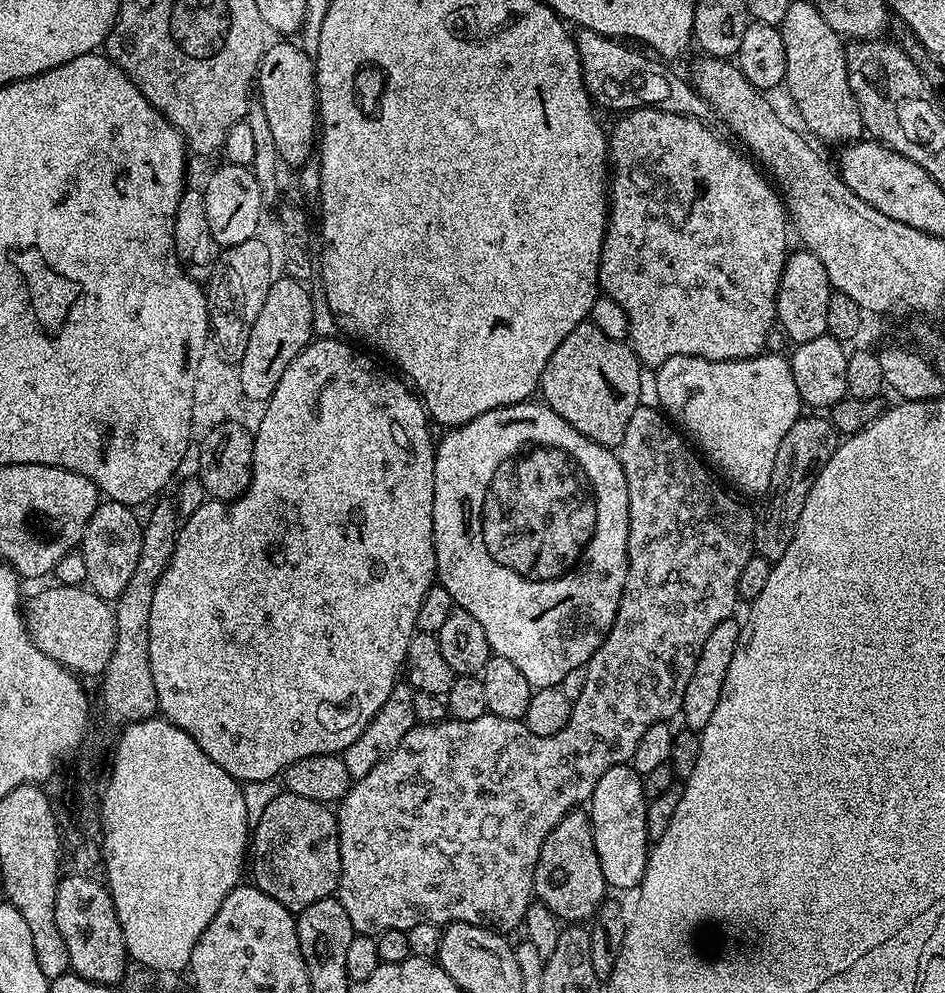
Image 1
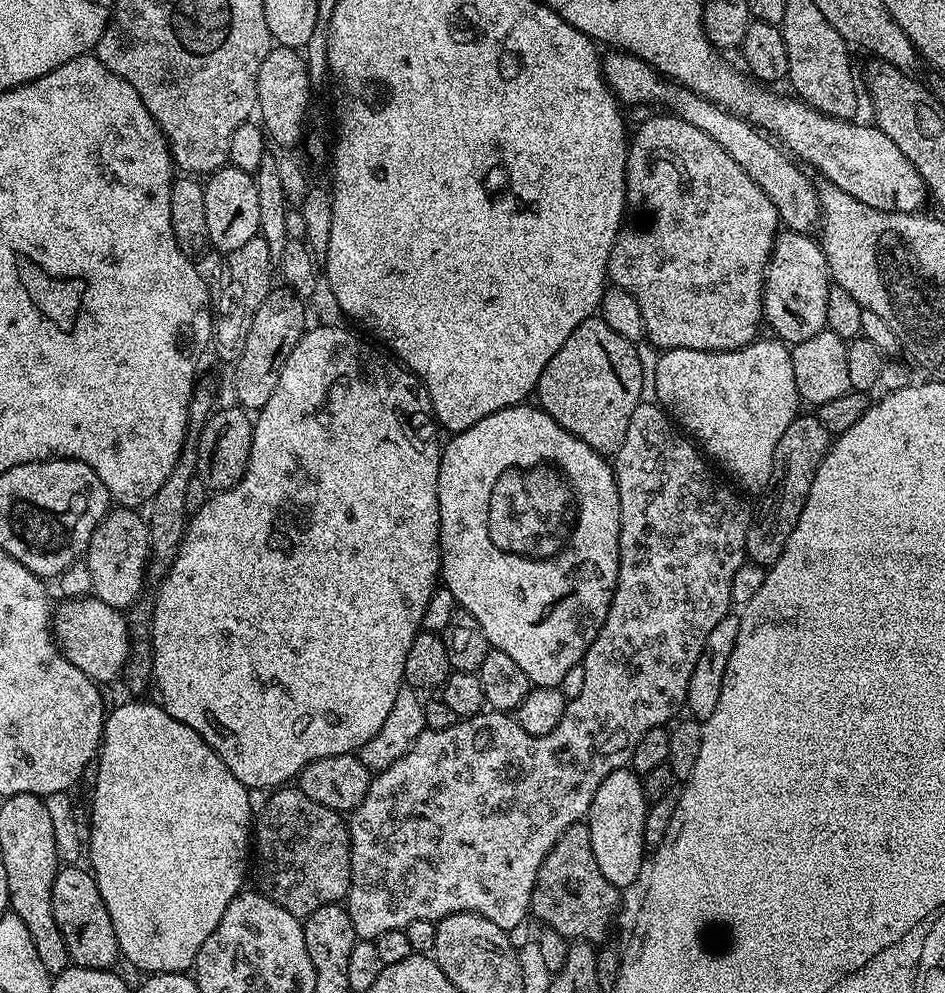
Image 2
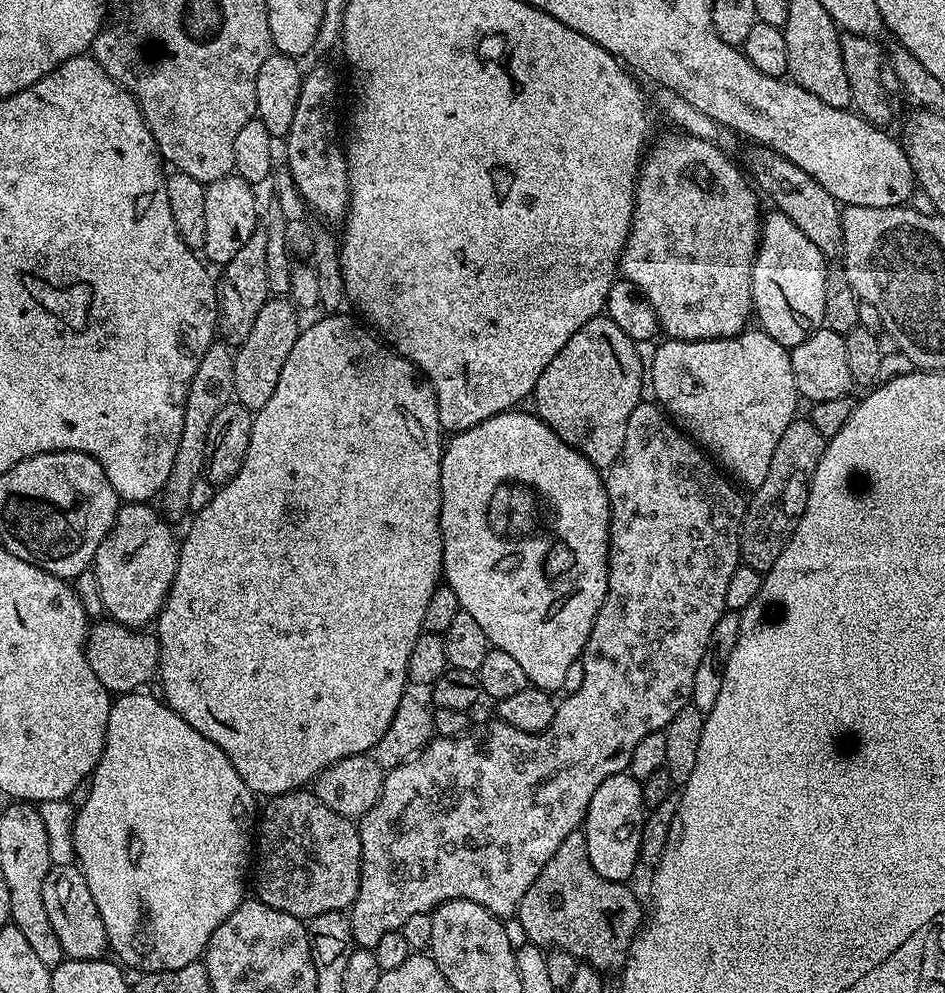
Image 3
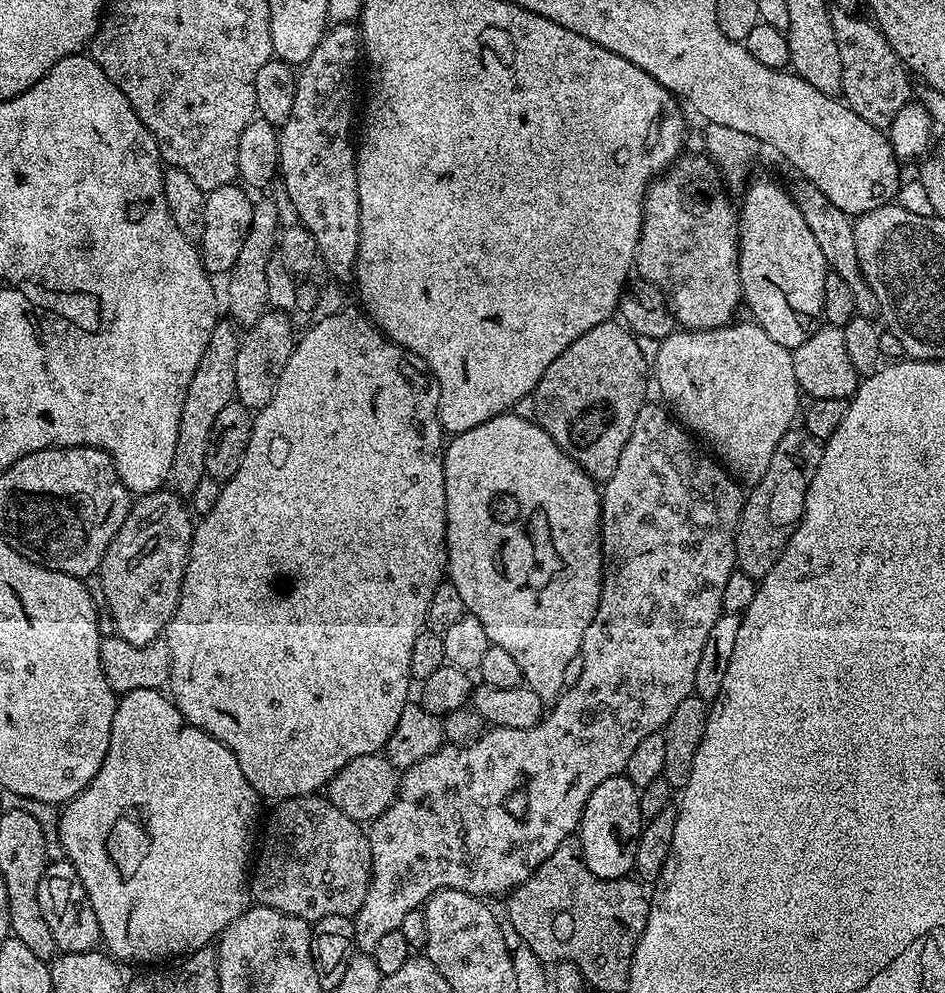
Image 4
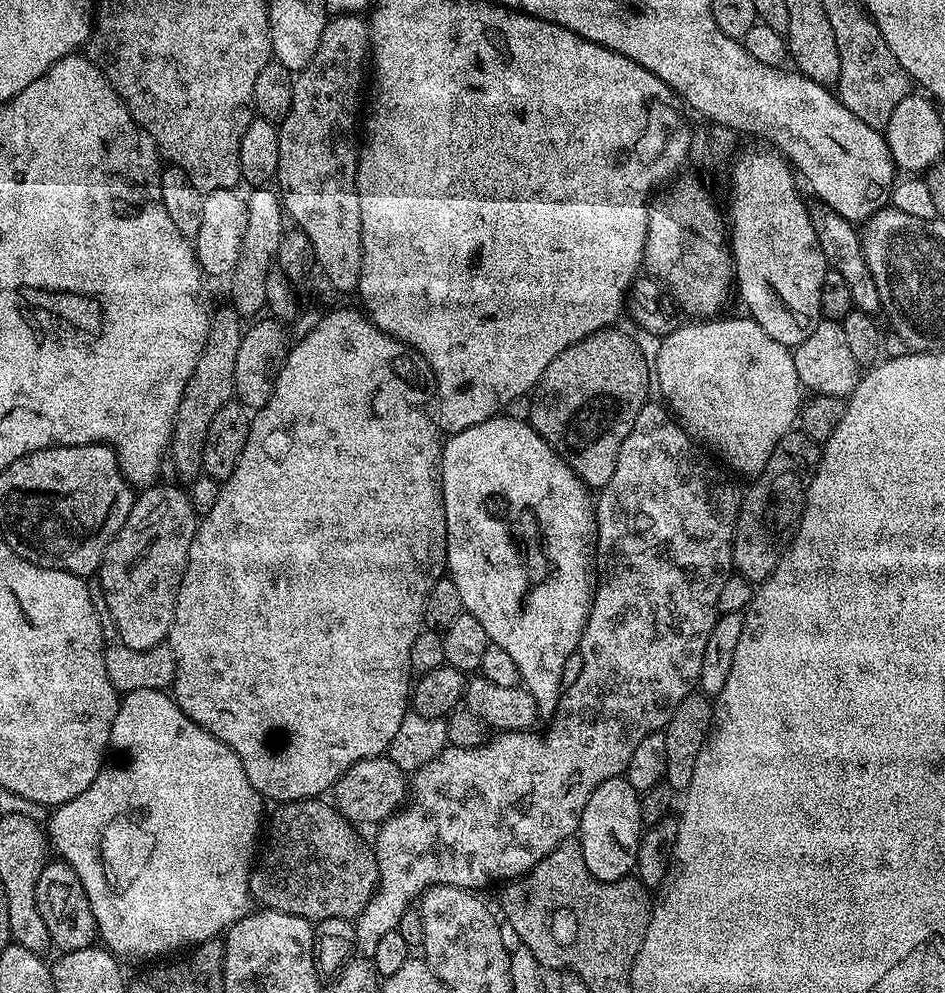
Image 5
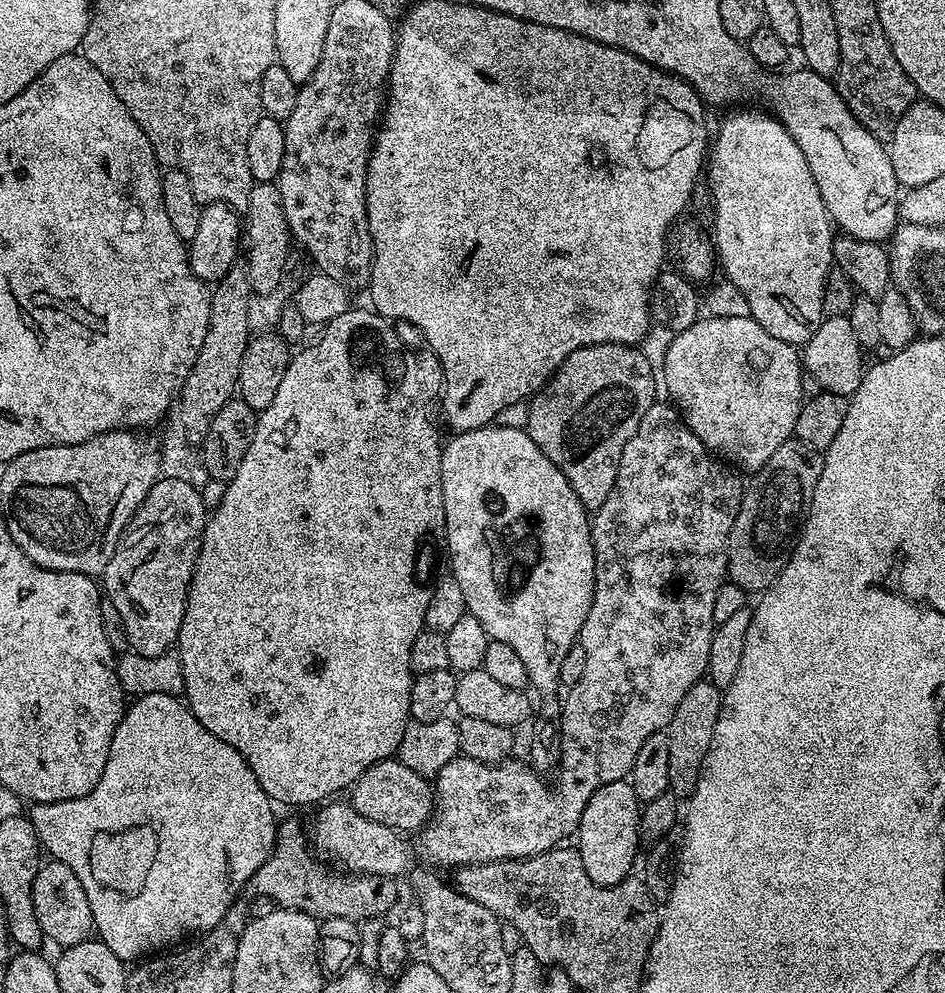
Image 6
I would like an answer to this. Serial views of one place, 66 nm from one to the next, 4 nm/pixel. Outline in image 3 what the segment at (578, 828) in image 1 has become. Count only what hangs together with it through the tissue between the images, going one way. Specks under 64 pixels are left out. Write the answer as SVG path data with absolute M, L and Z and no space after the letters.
M577 830L566 834L566 842L554 850L554 858L550 858L550 862L542 866L542 874L534 878L534 886L522 894L515 919L520 920L521 930L528 935L525 937L538 947L569 952L587 967L601 974L612 974L623 969L632 941L642 927L641 897L628 886L602 878L602 874L594 870L584 833Z

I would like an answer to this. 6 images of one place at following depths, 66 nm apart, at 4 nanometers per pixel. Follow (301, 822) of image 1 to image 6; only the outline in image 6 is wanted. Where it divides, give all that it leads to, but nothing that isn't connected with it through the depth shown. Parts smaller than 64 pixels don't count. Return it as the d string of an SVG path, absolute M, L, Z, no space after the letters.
M284 819L277 825L273 848L267 861L255 871L246 885L247 891L270 898L281 907L305 913L317 921L330 918L367 922L379 919L393 908L399 884L393 877L333 872L318 866L319 859L311 852L304 827L296 820Z

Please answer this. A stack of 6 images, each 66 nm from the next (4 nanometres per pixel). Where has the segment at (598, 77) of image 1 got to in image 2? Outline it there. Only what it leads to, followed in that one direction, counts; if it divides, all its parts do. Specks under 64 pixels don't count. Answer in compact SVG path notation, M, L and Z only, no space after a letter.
M612 50L602 60L603 80L609 91L616 97L621 105L627 104L665 104L665 109L671 110L675 115L682 117L690 126L698 126L702 134L710 134L758 186L774 202L780 215L780 223L787 231L811 233L821 223L820 198L817 185L812 185L810 177L801 170L801 165L775 139L769 138L755 124L730 114L725 108L694 94L689 88L683 88L675 80L661 76L655 68L642 62L637 56L629 52Z

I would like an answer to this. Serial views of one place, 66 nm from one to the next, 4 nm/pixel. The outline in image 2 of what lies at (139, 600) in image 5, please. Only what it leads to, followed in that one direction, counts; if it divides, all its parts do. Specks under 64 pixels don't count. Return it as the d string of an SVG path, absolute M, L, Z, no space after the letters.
M113 507L94 530L86 553L94 596L119 610L131 609L141 599L151 554L147 519L131 508Z

